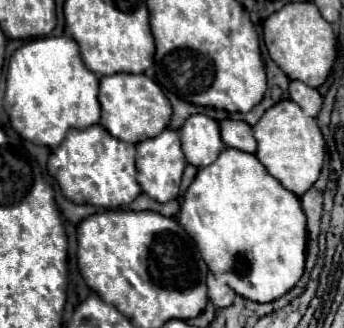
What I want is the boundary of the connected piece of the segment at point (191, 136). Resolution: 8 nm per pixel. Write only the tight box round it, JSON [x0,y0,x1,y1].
[179,114,225,168]

